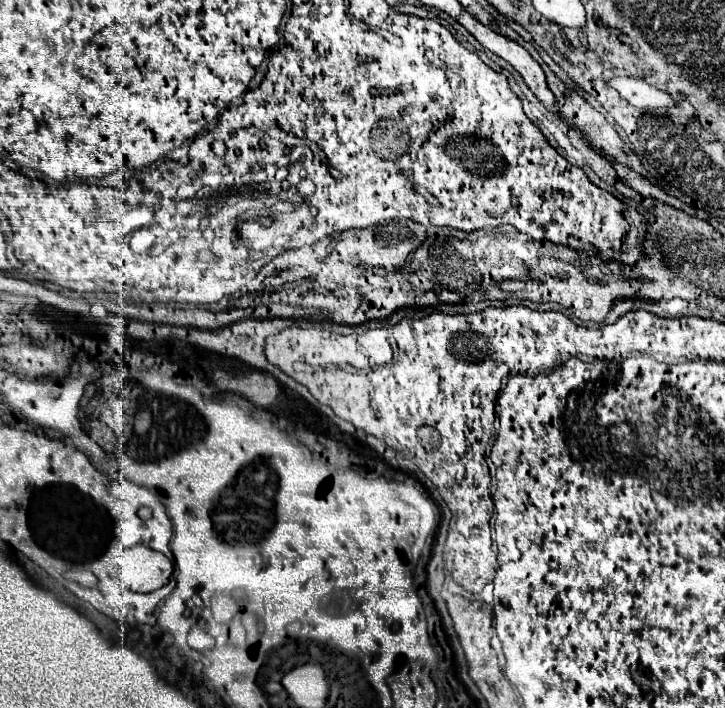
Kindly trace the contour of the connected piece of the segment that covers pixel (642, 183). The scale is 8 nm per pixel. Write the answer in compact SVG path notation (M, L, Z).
M608 158L608 162L612 164L612 168L616 170L616 174L620 176L620 180L626 184L626 186L630 186L632 190L636 190L636 192L640 192L642 196L646 196L646 198L656 198L656 200L664 200L664 192L658 188L658 186L654 186L654 184L650 184L650 180L646 180L644 176L640 176L638 172L634 172L632 168L628 168L628 166L624 166L624 164L620 164L620 162L614 162L612 158Z

